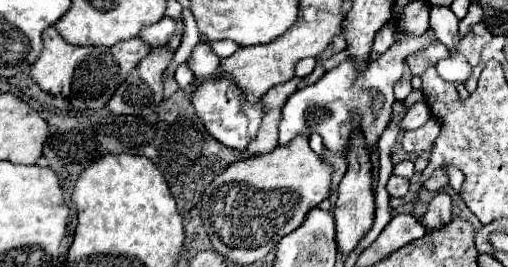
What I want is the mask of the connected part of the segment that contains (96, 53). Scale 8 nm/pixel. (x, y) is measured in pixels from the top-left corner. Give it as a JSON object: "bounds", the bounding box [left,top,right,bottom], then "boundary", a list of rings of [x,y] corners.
{"bounds":[30,26,152,108],"boundary":[[[54,26],[46,28],[44,34],[44,50],[40,58],[34,62],[30,76],[40,84],[42,90],[50,94],[62,94],[74,108],[104,108],[108,100],[114,96],[114,90],[124,82],[126,76],[132,74],[134,66],[150,54],[152,46],[142,38],[132,38],[126,42],[118,42],[114,46],[74,46],[68,44]]]}

